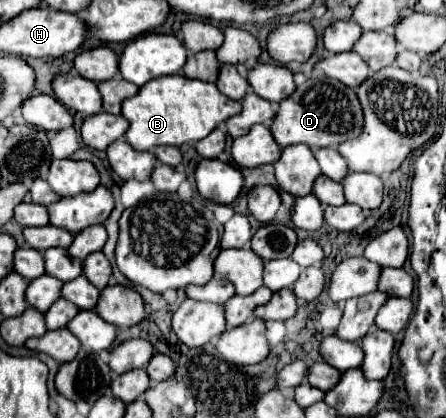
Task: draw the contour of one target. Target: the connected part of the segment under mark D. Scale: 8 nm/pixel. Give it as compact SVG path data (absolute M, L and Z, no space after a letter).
M307 79L287 99L279 103L273 125L269 127L279 147L305 143L311 149L337 147L347 139L355 139L363 127L363 113L355 89L335 83L335 79Z

